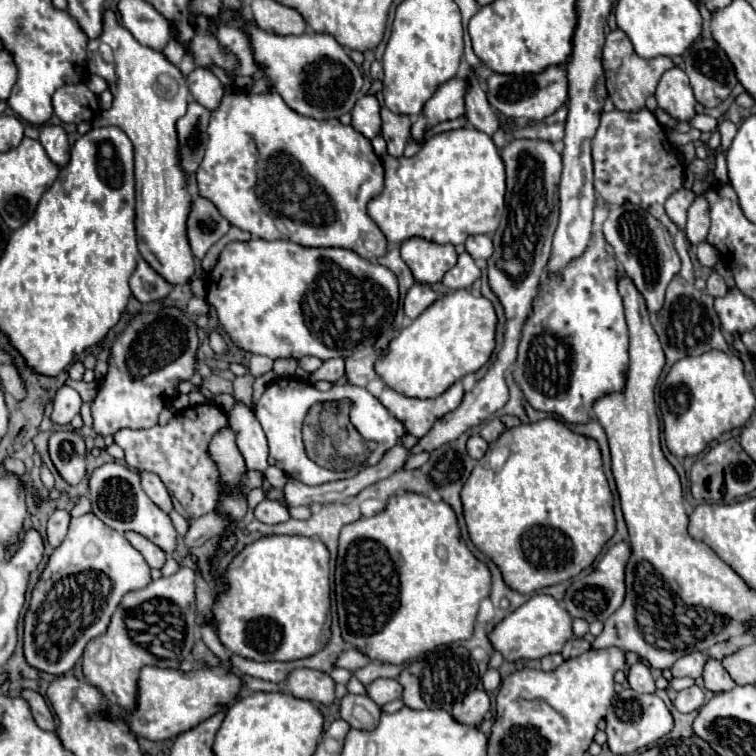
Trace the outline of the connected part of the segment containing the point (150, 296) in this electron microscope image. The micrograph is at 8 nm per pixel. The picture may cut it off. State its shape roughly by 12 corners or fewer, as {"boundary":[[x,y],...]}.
{"boundary":[[146,260],[130,276],[132,294],[146,302],[166,298],[168,284]]}

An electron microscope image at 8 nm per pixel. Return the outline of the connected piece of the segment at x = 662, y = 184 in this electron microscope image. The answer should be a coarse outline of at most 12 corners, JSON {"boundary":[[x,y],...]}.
{"boundary":[[604,112],[592,140],[606,204],[656,216],[684,166],[652,112]]}

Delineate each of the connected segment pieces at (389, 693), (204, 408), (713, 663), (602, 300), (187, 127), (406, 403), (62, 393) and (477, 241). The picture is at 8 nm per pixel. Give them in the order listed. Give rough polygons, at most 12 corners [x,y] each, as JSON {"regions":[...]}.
{"regions":[[[378,678],[368,686],[370,698],[384,706],[402,696],[398,680]],[[222,406],[180,410],[166,426],[120,430],[126,464],[154,472],[194,520],[232,494],[208,446]],[[706,660],[702,678],[712,692],[728,692],[734,680],[722,662]],[[594,232],[540,284],[512,378],[534,410],[590,422],[624,390],[618,262]],[[198,102],[176,122],[180,164],[196,172],[206,150],[210,110]],[[462,380],[428,400],[384,388],[380,402],[418,438],[456,410]],[[62,386],[52,400],[50,420],[70,424],[82,400],[74,388]],[[470,236],[466,252],[474,260],[492,256],[490,236]]]}

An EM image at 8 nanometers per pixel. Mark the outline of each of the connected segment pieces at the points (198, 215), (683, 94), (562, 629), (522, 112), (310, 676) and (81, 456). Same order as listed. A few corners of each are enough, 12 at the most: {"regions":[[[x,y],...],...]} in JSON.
{"regions":[[[198,196],[188,216],[192,254],[202,260],[230,228]],[[664,72],[658,106],[678,122],[696,116],[696,98],[686,72]],[[536,594],[492,632],[504,660],[556,654],[572,618]],[[566,66],[492,72],[488,102],[508,118],[544,120],[568,102]],[[294,670],[286,680],[296,698],[324,706],[336,700],[326,672]],[[76,430],[50,436],[50,458],[76,486],[86,476],[86,444]]]}

